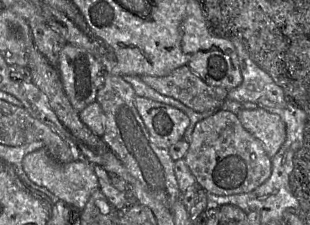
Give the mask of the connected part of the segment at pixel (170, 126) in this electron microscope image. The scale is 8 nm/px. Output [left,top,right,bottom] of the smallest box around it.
[134,96,190,149]

